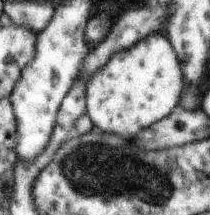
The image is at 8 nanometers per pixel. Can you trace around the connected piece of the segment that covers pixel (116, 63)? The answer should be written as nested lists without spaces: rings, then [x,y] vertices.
[[[152,33],[111,59],[91,75],[86,87],[86,113],[93,125],[126,140],[173,113],[180,104],[185,79],[168,37]]]

